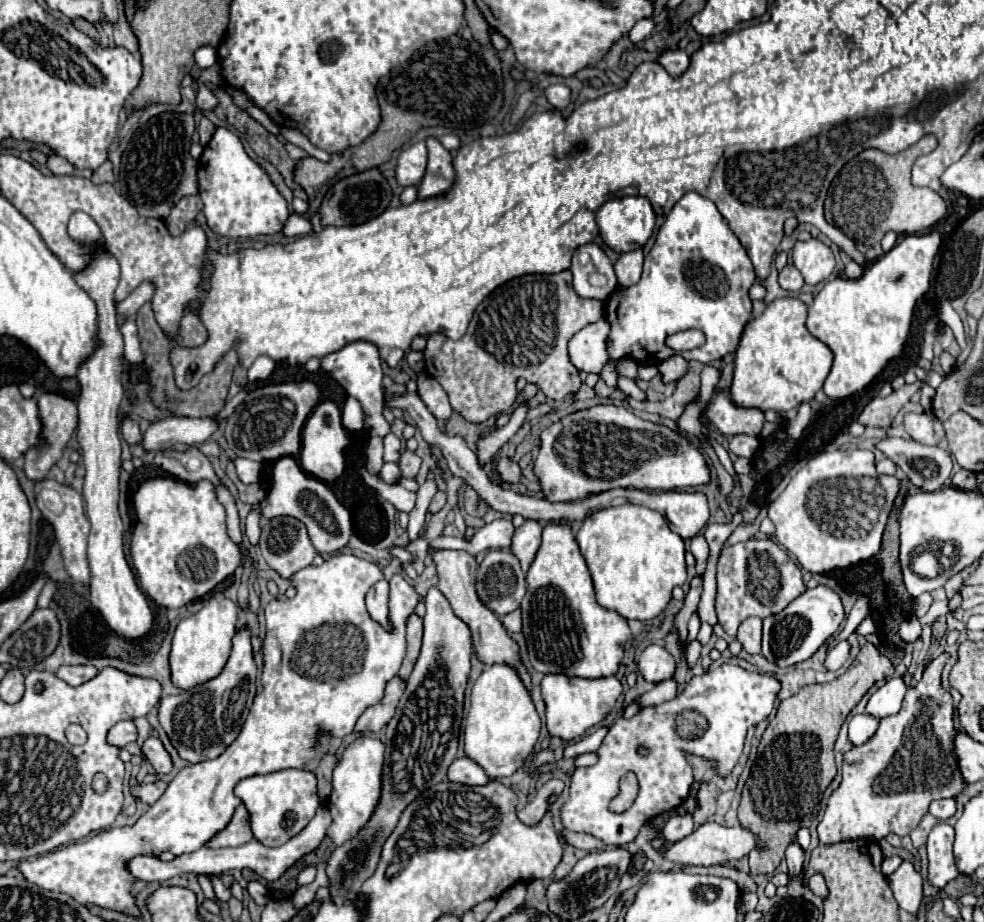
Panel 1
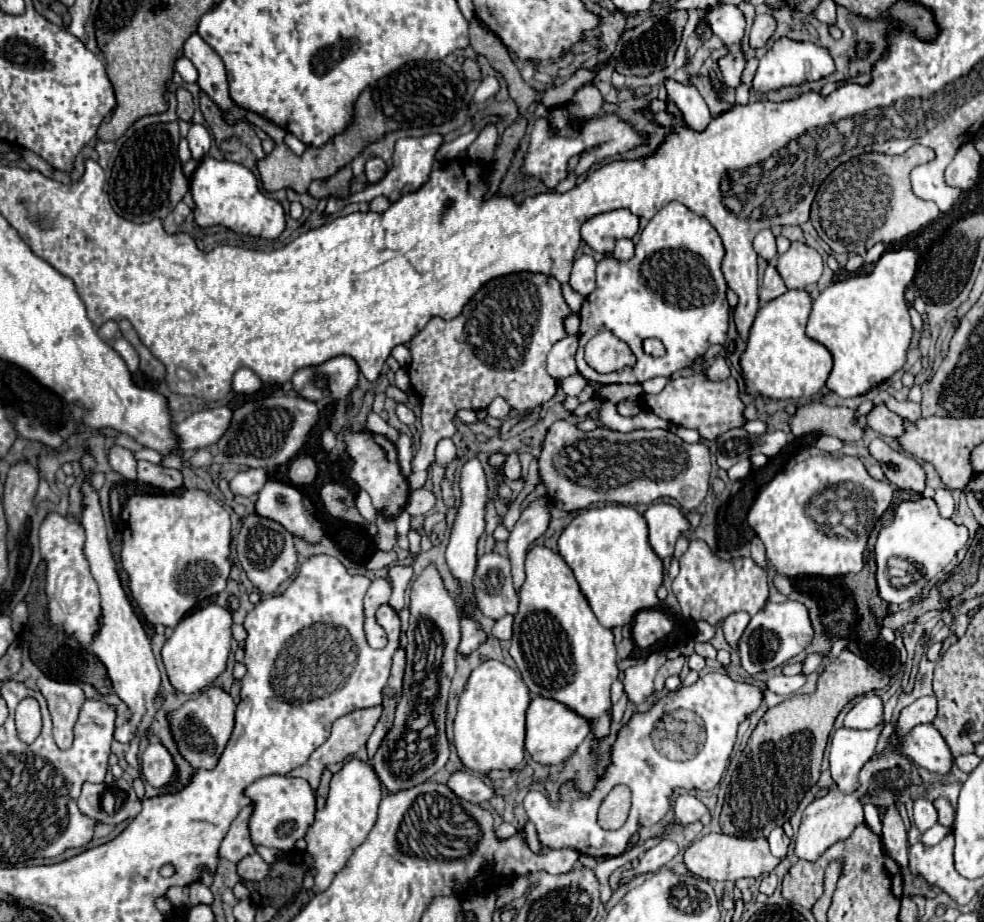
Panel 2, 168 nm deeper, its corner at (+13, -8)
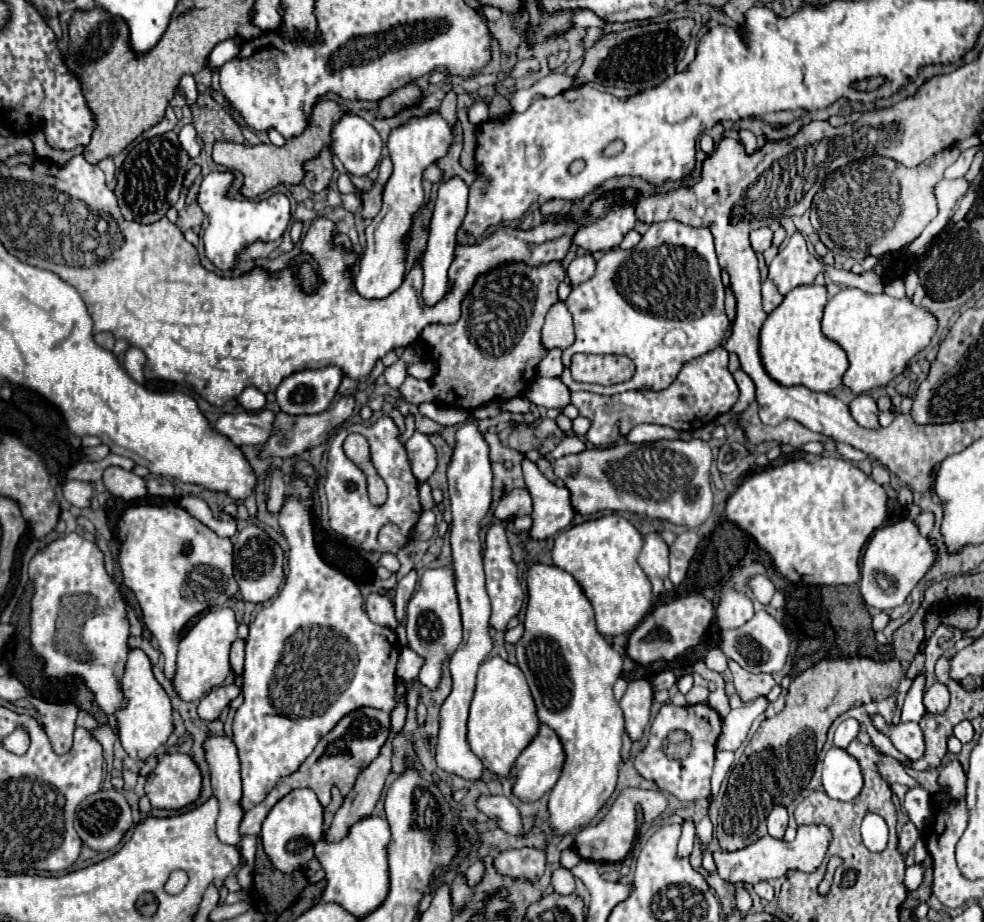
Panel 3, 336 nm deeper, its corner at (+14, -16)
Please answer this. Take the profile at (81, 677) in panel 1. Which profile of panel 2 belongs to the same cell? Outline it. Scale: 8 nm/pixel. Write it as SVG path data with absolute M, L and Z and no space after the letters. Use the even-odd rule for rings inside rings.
M47 676L37 680L39 692L45 696L51 718L53 718L53 738L59 748L69 748L73 744L73 726L77 722L85 694L79 684L55 682Z

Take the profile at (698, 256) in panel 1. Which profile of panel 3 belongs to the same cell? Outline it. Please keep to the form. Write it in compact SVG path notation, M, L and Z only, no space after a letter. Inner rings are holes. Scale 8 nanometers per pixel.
M678 220L650 224L638 246L632 250L612 248L596 266L596 274L572 288L566 300L574 316L576 342L564 350L564 372L560 380L574 392L586 390L600 396L612 396L626 390L664 390L682 366L692 362L716 346L728 332L724 312L724 286L720 266L714 252L714 240L708 228L692 228ZM676 332L686 336L686 344L678 344ZM576 352L624 354L636 364L636 376L618 386L598 386L576 382L570 374L570 360Z

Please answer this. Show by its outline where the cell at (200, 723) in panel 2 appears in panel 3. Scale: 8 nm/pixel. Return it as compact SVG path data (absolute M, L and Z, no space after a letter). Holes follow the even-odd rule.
M210 734L204 740L204 758L208 762L210 768L210 780L212 780L212 790L214 796L220 800L220 816L218 816L218 838L224 844L232 844L232 846L240 846L240 854L244 856L246 864L240 866L240 886L244 890L248 890L252 886L252 872L254 872L254 856L256 856L256 838L254 836L246 836L240 838L238 834L238 824L244 816L242 808L240 808L240 792L242 792L242 784L240 784L240 762L236 756L236 746L232 742L230 736L226 734Z

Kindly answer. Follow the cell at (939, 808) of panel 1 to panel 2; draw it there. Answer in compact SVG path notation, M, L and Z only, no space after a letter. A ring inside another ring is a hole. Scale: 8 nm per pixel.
M927 798L915 800L915 804L913 804L913 822L921 832L925 832L927 828L931 828L937 822L937 810L935 810L931 800L927 800Z

